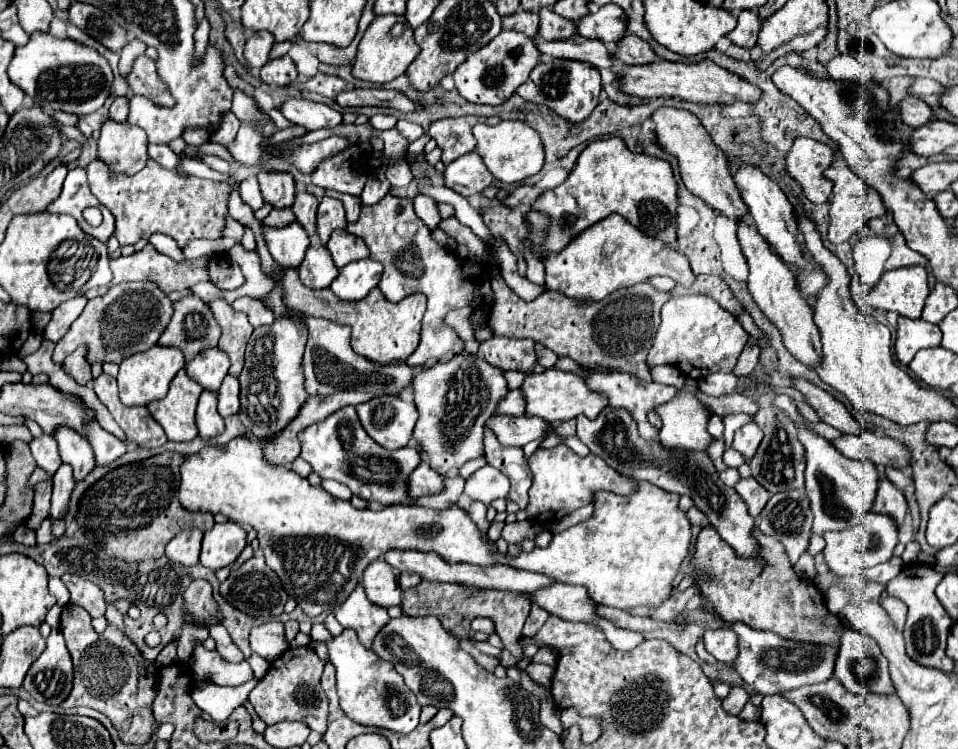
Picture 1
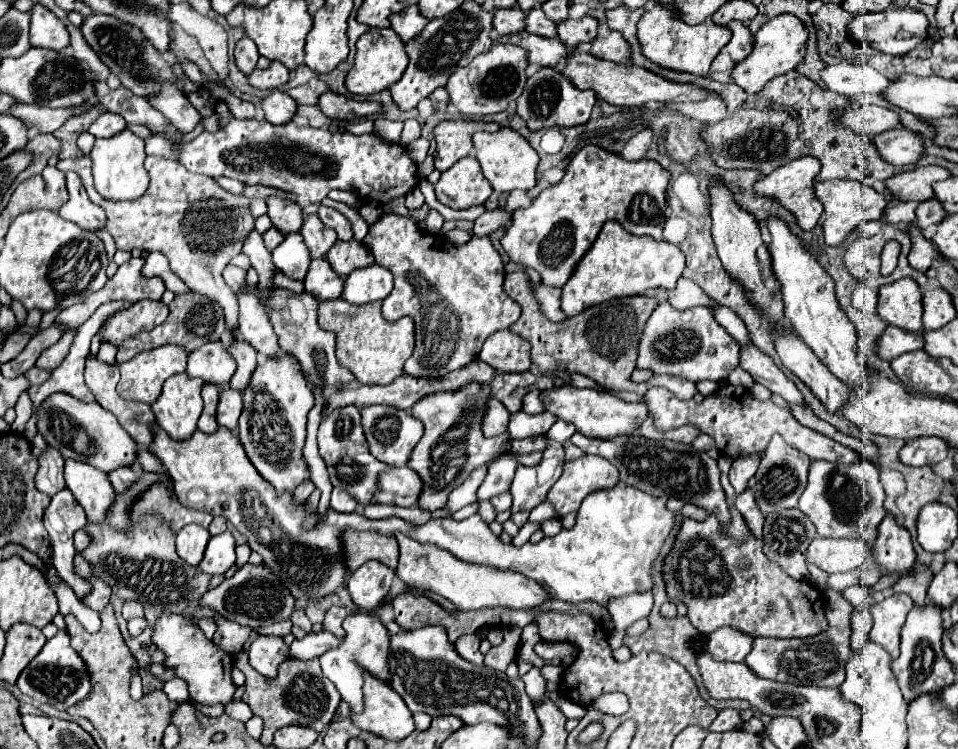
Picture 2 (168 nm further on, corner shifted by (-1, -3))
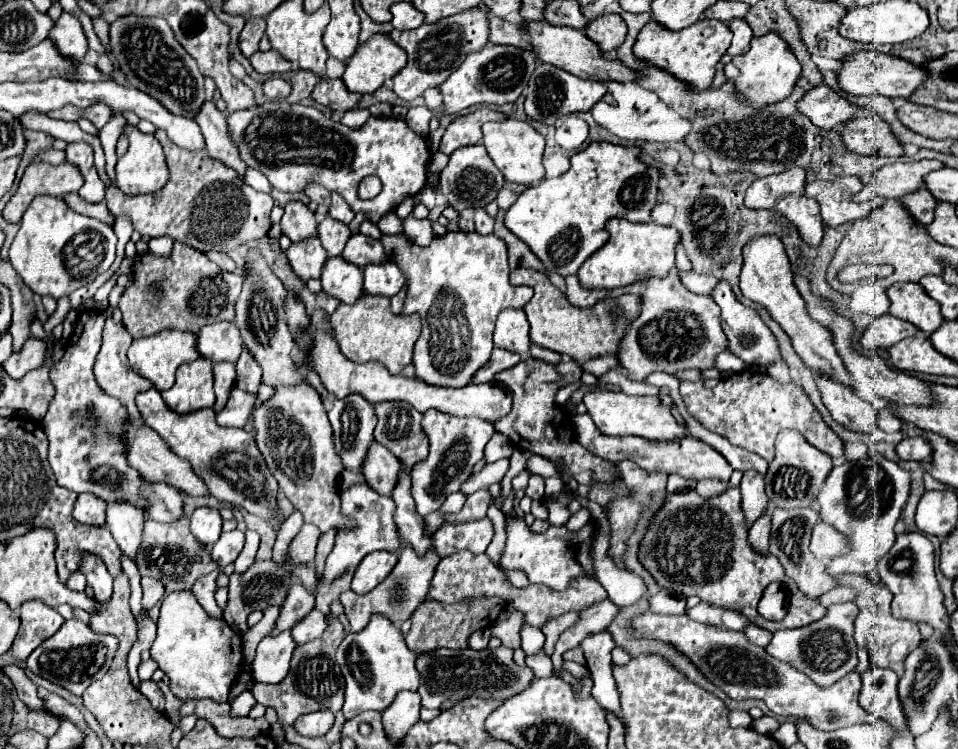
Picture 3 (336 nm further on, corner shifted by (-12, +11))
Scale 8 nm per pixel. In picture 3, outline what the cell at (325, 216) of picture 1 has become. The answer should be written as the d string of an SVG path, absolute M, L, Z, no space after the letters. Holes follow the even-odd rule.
M308 184L308 188L304 192L310 196L310 200L324 204L324 206L330 206L330 192L326 188L322 188L318 184Z

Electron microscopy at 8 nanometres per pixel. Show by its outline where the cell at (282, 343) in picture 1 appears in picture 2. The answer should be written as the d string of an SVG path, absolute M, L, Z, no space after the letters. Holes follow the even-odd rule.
M283 354L279 360L265 360L253 372L249 388L243 392L243 414L239 418L239 440L247 452L247 458L253 462L257 472L271 482L277 494L293 492L301 482L309 480L309 468L303 460L305 446L305 426L307 414L313 408L313 392L305 376L301 374L299 362L291 354Z

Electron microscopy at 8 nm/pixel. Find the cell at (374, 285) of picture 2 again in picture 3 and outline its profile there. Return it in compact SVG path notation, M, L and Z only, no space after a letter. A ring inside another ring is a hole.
M392 262L368 264L364 268L364 292L368 294L392 298L402 290L404 282L406 282L404 274Z

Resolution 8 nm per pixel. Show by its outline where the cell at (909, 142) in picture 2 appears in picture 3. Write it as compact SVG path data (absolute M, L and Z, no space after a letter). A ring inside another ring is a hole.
M872 114L858 116L844 124L842 128L844 144L856 154L876 154L876 156L902 156L904 146L892 132L890 124Z

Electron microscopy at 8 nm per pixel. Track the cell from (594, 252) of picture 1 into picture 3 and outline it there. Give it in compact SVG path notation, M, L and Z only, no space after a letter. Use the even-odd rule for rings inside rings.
M610 218L606 224L610 234L608 242L592 254L584 266L578 270L578 280L582 288L598 288L598 290L614 290L630 286L644 278L664 278L676 266L676 244L682 240L680 232L672 226L658 226L654 222L634 224L624 218Z

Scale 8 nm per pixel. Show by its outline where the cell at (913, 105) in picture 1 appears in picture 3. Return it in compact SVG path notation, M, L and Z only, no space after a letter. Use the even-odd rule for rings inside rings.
M826 84L808 90L806 96L798 102L798 110L822 130L844 126L848 120L868 114L862 106L848 102Z

